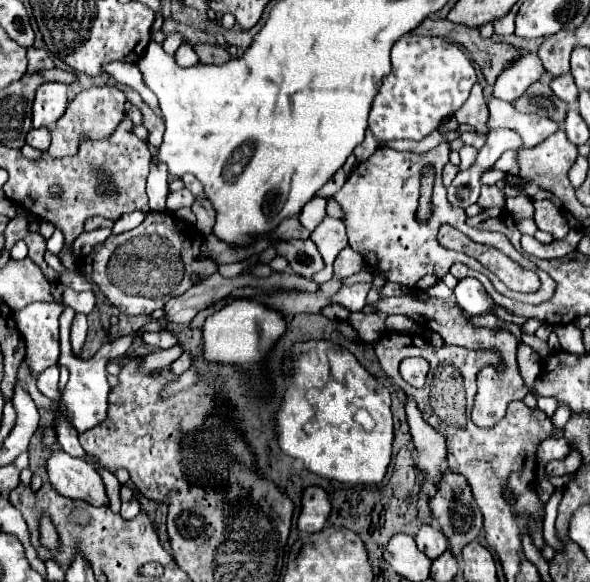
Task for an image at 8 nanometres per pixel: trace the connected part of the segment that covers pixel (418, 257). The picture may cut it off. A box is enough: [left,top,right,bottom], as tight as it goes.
[334,141,556,305]

